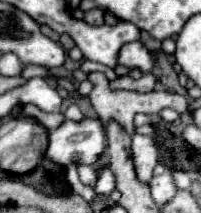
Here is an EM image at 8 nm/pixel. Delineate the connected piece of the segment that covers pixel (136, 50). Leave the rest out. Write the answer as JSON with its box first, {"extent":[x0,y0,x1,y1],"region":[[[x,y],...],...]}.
{"extent":[119,42,153,74],"region":[[[141,42],[125,44],[119,52],[119,64],[127,68],[139,68],[143,74],[149,74],[153,70],[151,52]]]}

